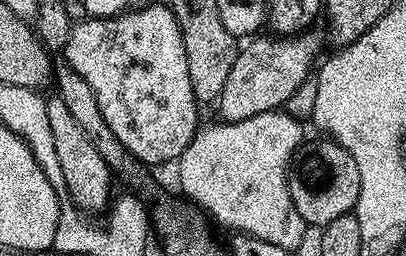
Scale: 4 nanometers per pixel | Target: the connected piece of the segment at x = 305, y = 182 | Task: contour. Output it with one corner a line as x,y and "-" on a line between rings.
332,138
310,139
302,143
293,154
289,165
289,193
291,202
295,202
295,210
305,220
306,225
324,226
335,222
335,218
348,216
356,209
359,198
359,166
355,166
355,158
347,154
347,150

